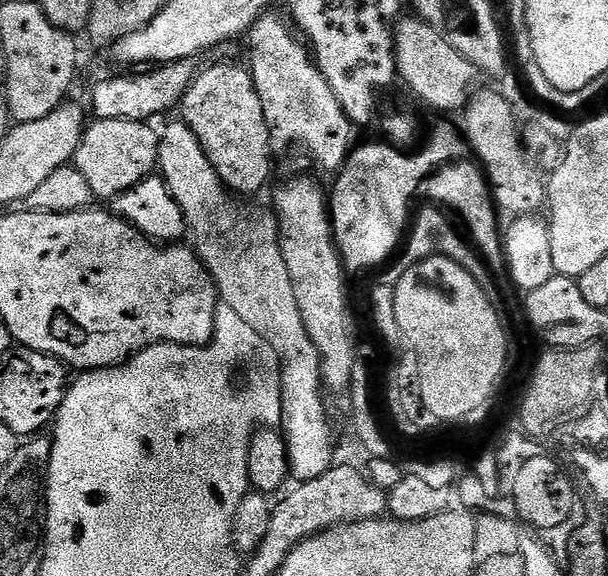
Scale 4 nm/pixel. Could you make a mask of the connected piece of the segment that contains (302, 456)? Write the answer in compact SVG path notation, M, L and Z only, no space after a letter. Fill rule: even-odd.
M183 121L170 124L160 135L158 169L167 183L172 197L178 203L184 215L185 224L189 234L193 235L193 250L212 281L216 284L217 294L225 308L237 312L239 316L264 342L270 343L271 349L278 356L280 373L280 390L282 391L282 417L279 430L287 449L287 465L289 476L295 482L316 479L331 468L332 433L326 417L326 409L320 395L323 390L323 377L320 373L320 356L309 332L302 323L301 311L294 296L294 287L290 282L286 261L282 259L279 239L279 221L275 214L250 203L242 203L224 184L220 176L214 171L198 143L197 136L190 131Z

